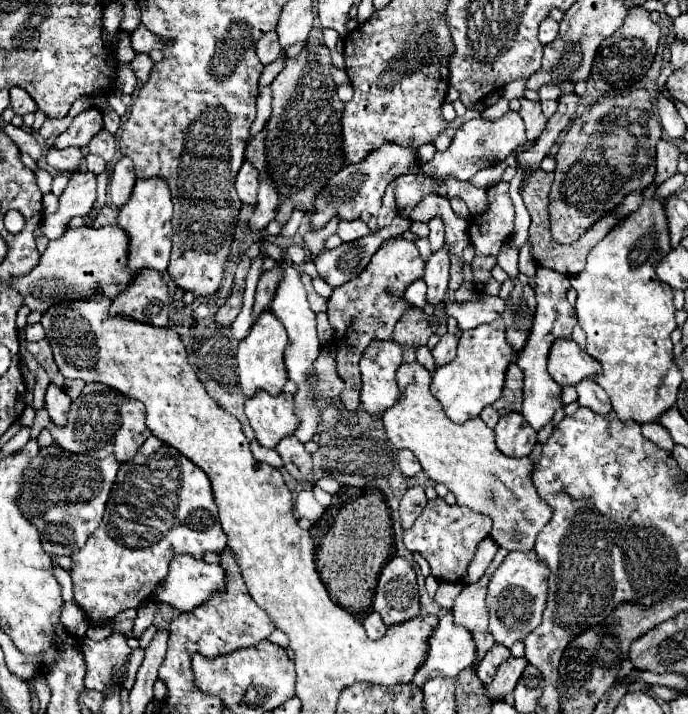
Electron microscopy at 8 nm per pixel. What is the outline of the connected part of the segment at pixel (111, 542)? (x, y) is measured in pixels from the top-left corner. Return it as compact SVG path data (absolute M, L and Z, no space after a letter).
M148 437L136 457L120 465L100 527L90 535L84 549L72 555L74 601L82 607L90 621L112 621L124 609L140 607L150 595L154 595L160 579L168 573L168 563L176 555L192 555L194 559L202 559L204 553L218 553L224 551L224 547L226 535L220 527L218 507L208 475L174 447L166 445L158 437Z

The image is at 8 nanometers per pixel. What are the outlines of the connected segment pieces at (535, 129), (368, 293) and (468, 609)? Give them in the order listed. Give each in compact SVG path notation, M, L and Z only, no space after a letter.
M522 99L520 117L522 117L524 123L526 123L528 141L534 141L534 139L544 131L544 125L546 125L546 117L544 117L544 113L542 113L542 109L540 109L540 101Z
M400 237L390 239L386 245L382 245L368 267L352 281L346 283L346 287L336 287L328 299L328 319L332 327L336 329L334 337L334 349L336 349L336 363L338 373L344 379L346 387L340 393L340 401L346 409L356 411L360 405L360 371L358 361L364 349L372 339L392 339L392 331L396 321L402 317L408 303L402 299L404 289L420 279L424 275L424 261L420 259L418 247L414 241Z
M482 577L480 581L468 585L456 599L452 607L452 615L456 623L462 627L468 627L472 639L476 641L476 663L472 669L476 671L480 659L486 655L486 651L496 643L488 631L488 609L484 603L486 591L488 591L490 577Z

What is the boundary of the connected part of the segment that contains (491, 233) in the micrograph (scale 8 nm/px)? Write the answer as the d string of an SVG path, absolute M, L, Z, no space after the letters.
M500 181L496 185L492 185L488 189L488 199L490 199L490 207L484 215L476 215L470 219L470 241L476 249L476 257L472 261L472 273L474 273L474 279L476 283L486 283L490 279L490 271L492 267L496 265L496 255L502 247L502 243L512 235L514 231L514 207L512 207L512 199L510 199L510 193L508 193L508 183Z

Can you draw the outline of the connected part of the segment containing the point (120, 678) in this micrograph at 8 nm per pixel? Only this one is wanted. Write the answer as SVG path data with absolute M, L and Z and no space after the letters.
M112 633L104 641L84 639L80 647L84 651L88 667L84 679L86 687L102 693L106 693L108 689L122 691L132 651L126 643L126 637L120 633Z

